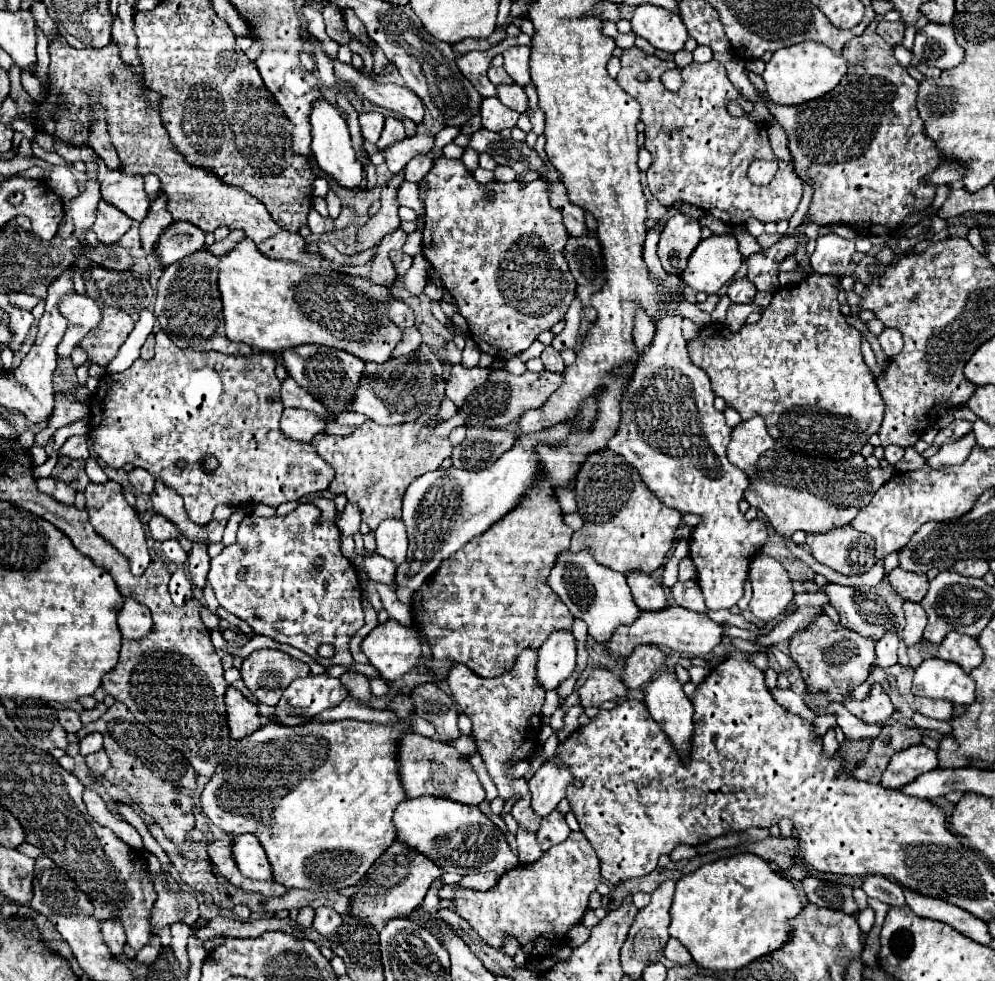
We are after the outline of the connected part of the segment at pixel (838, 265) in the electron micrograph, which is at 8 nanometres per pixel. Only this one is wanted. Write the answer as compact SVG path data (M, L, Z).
M823 235L817 237L817 249L811 255L811 265L819 275L843 277L847 273L847 265L855 253L855 243L851 239L843 239L839 235Z

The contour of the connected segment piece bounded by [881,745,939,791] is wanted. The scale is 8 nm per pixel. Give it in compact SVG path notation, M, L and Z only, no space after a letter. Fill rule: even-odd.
M915 745L893 755L887 771L883 773L881 785L885 789L901 789L919 775L939 767L937 753L925 745Z

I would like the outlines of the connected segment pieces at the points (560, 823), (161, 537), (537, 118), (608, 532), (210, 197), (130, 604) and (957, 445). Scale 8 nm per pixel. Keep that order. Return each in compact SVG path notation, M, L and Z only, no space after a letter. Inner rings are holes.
M553 811L549 813L543 821L541 821L541 827L537 831L537 843L541 845L543 851L551 849L553 845L559 845L563 843L567 837L569 837L571 829L567 827L565 823L565 817L559 813L559 811Z
M153 515L151 523L149 523L149 529L151 529L153 539L157 539L157 541L165 541L169 537L177 537L179 535L177 525L171 523L169 519L165 519L163 515Z
M535 107L535 109L529 113L529 121L533 123L533 131L535 131L537 135L541 135L543 129L545 129L545 113L543 113L539 107Z
M611 449L589 455L577 475L575 499L585 525L573 533L569 551L589 549L597 563L623 575L631 571L649 575L665 563L673 547L675 529L681 525L681 513L661 505L633 467L617 463L617 455Z
M61 35L57 41L49 43L51 65L49 65L49 97L39 105L39 119L35 121L37 129L59 137L63 141L71 141L75 145L87 147L89 129L93 125L91 105L101 103L107 109L109 119L109 135L111 143L121 159L125 175L147 175L155 173L161 181L161 189L169 199L169 211L175 221L189 221L203 229L205 233L213 233L219 225L227 225L229 229L241 229L255 243L257 251L269 255L269 259L281 259L291 263L301 263L305 267L329 267L333 271L349 273L353 277L365 277L371 283L383 285L387 289L395 287L399 275L393 269L387 253L391 249L401 249L405 245L407 233L397 229L391 235L385 235L381 245L377 245L379 253L373 261L361 267L335 265L325 261L321 253L307 251L305 241L297 233L289 233L281 229L267 209L249 193L239 187L229 187L221 183L211 171L201 167L191 167L185 157L173 147L169 135L159 117L159 95L151 89L141 87L135 79L133 71L123 65L119 57L119 49L115 43L103 49L73 49Z
M125 597L123 599L123 609L119 611L119 629L121 629L123 637L143 639L145 635L149 635L151 627L153 627L153 621L151 621L149 609L145 609L135 599Z
M967 433L965 437L961 437L957 441L945 443L937 455L927 459L927 463L935 469L945 467L945 465L961 465L973 447L975 447L975 435Z

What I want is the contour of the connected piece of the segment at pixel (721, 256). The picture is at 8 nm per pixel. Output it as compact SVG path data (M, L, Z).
M731 233L713 235L697 245L681 277L695 291L713 295L733 279L741 263L743 255L739 253L737 239Z

